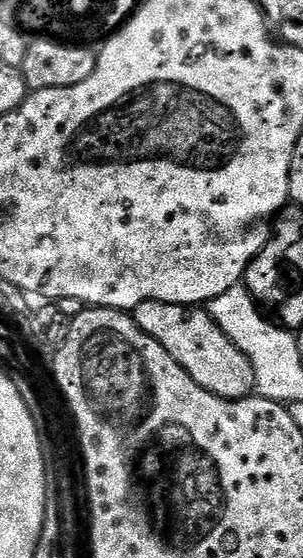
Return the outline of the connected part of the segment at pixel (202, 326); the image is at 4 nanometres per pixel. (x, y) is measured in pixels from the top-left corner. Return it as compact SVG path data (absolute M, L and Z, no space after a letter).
M144 302L139 304L135 311L137 326L151 340L158 342L207 392L211 392L220 398L248 398L256 391L255 372L251 368L251 360L223 336L219 324L211 320L208 309L201 306L180 306L170 302Z

